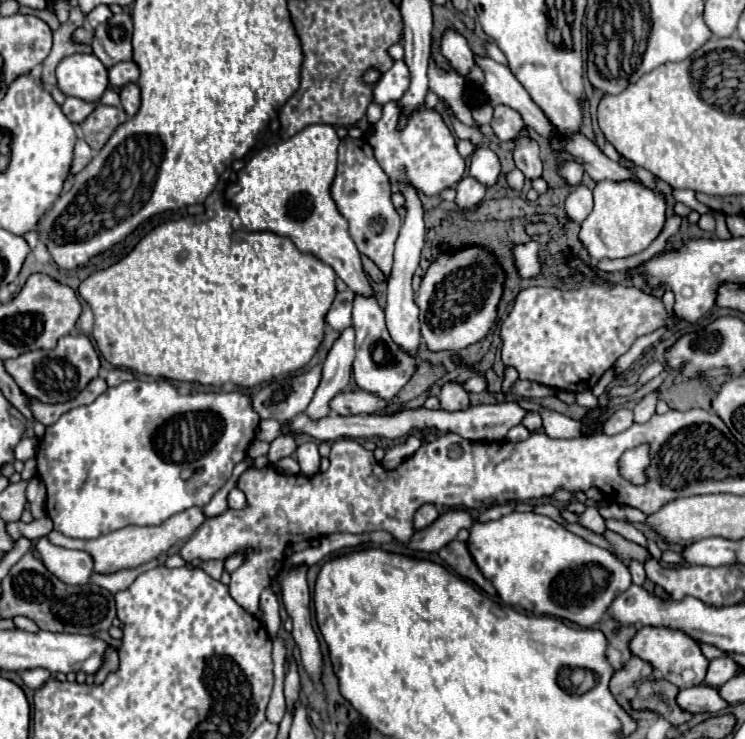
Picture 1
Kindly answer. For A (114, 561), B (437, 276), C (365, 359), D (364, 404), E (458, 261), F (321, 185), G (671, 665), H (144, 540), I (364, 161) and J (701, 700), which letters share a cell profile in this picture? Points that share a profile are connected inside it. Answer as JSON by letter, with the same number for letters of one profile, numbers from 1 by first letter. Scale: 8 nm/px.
{"A":1,"B":2,"C":3,"D":4,"E":2,"F":5,"G":6,"H":1,"I":7,"J":8}

